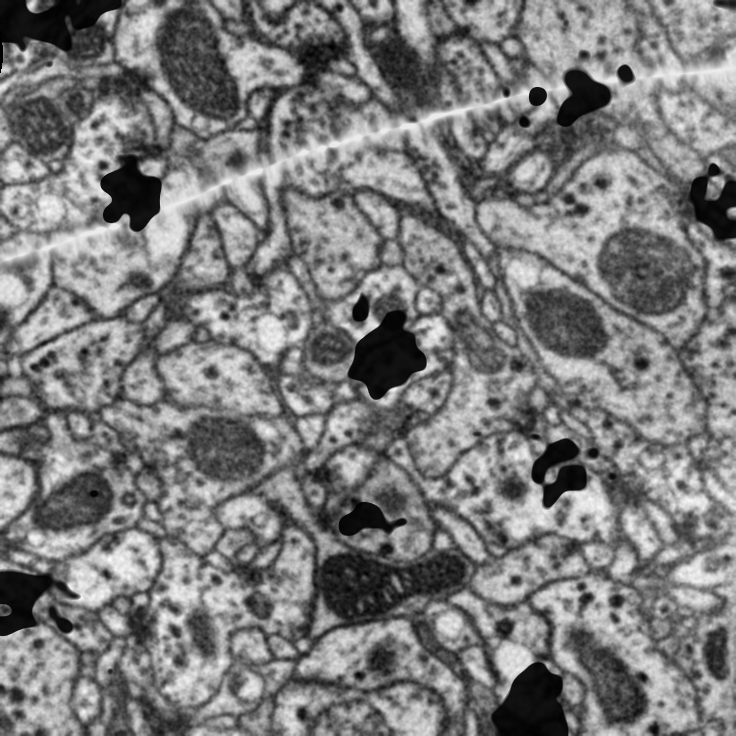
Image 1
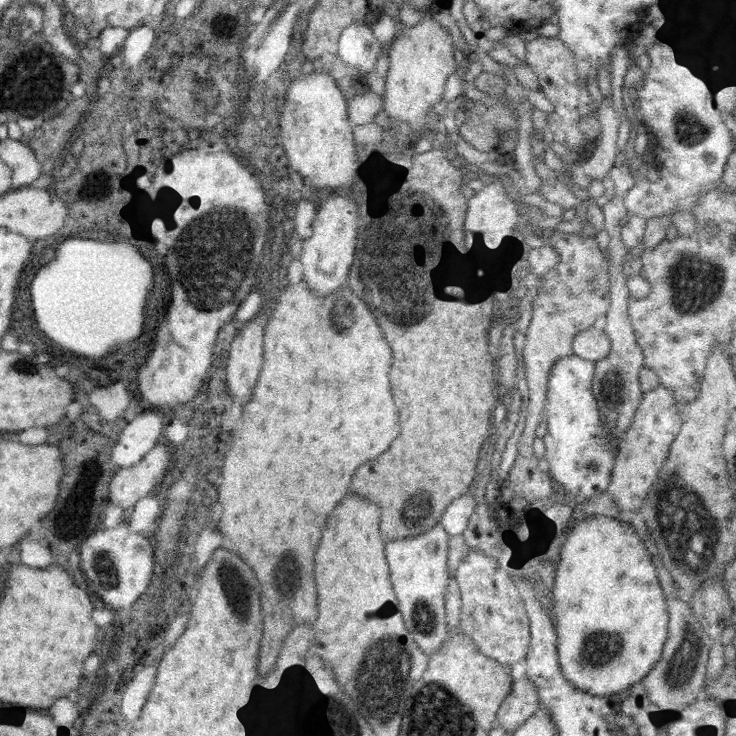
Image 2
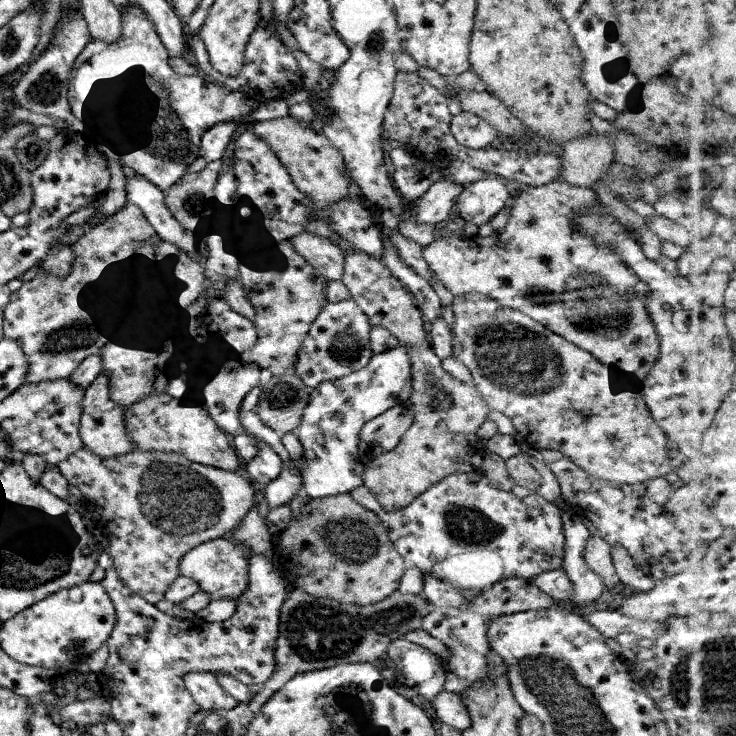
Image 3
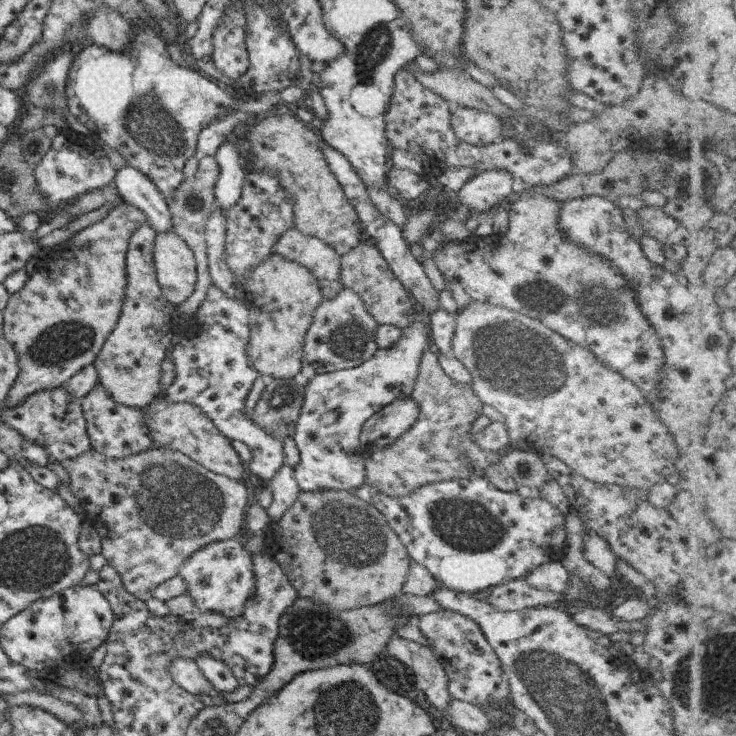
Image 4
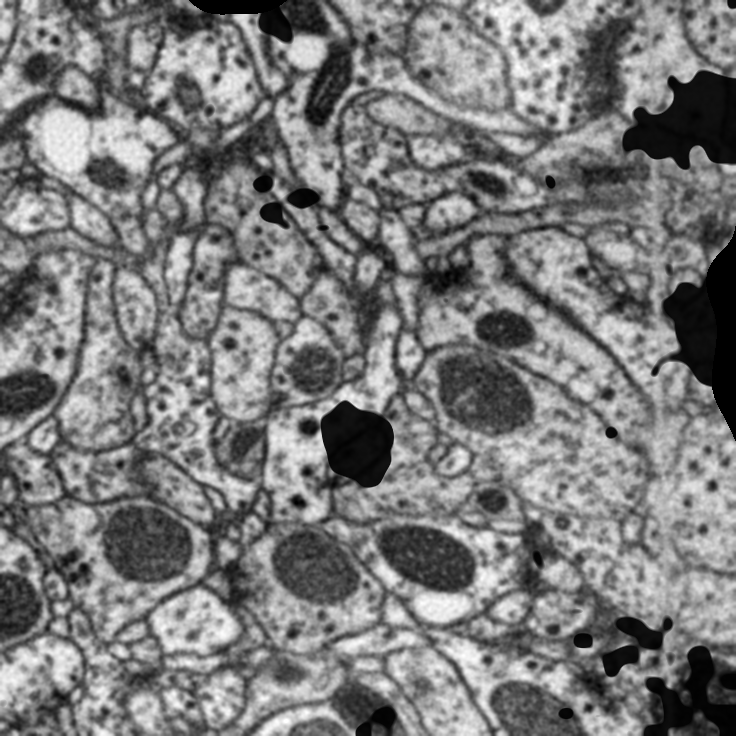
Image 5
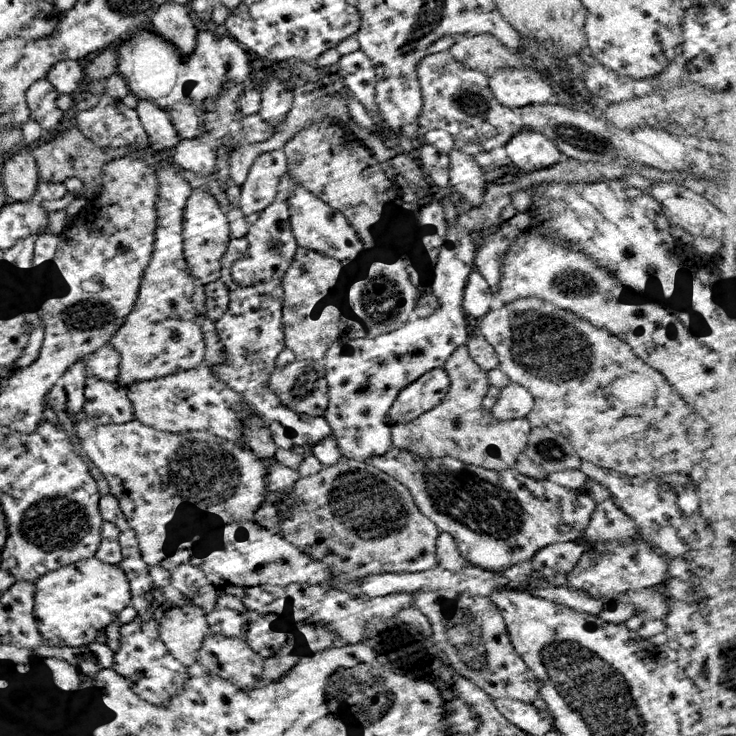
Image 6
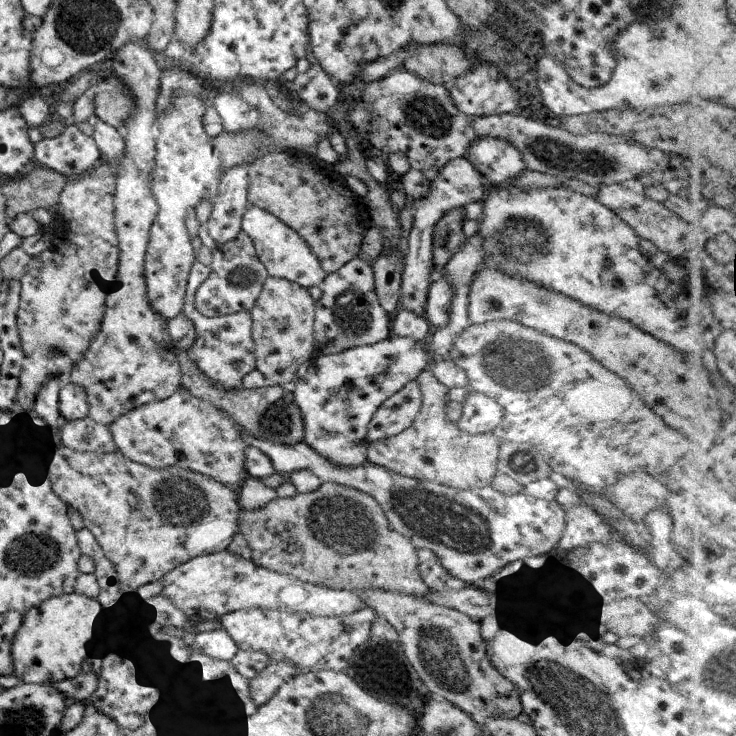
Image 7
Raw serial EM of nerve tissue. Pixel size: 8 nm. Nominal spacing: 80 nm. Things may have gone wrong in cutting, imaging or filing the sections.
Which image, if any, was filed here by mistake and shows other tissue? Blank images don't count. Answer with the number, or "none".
2

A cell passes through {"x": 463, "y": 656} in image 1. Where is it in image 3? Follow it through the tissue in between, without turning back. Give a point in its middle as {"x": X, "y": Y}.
{"x": 450, "y": 709}

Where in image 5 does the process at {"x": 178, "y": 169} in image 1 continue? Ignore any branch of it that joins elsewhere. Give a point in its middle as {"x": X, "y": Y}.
{"x": 19, "y": 371}

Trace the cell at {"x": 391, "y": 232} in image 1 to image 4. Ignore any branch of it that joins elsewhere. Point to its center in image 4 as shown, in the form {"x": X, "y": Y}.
{"x": 313, "y": 253}

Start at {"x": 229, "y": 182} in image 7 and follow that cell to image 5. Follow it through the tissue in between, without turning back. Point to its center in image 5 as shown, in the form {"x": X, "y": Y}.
{"x": 179, "y": 260}

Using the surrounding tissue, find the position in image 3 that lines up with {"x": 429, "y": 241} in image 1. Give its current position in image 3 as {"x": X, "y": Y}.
{"x": 378, "y": 283}

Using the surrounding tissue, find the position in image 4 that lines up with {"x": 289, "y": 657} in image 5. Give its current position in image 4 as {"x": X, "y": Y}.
{"x": 317, "y": 618}

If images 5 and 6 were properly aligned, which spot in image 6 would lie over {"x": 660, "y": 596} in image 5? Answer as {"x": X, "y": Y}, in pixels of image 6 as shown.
{"x": 711, "y": 559}

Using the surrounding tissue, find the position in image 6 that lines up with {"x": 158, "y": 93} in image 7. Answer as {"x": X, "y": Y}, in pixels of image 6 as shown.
{"x": 199, "y": 64}

